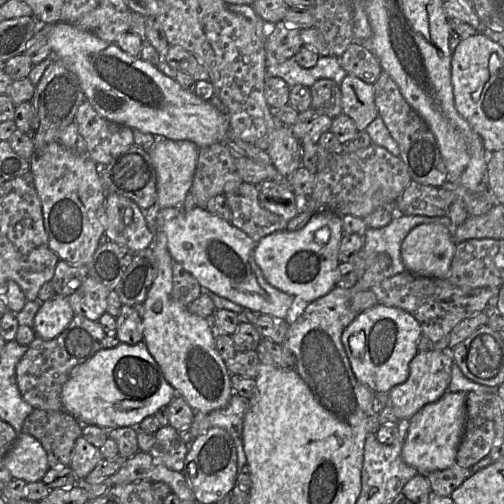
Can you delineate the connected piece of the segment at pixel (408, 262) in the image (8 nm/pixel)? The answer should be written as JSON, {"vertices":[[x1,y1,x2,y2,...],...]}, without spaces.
{"vertices":[[421,224,413,228,401,245,401,258,407,272,446,279,456,243,446,226]]}

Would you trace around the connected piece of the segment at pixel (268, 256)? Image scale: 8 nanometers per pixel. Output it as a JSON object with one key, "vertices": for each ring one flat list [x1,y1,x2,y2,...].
{"vertices":[[320,212,303,229,277,231,263,237,254,249,254,260,271,286,311,303,336,286,340,264,338,254,343,235,341,216]]}

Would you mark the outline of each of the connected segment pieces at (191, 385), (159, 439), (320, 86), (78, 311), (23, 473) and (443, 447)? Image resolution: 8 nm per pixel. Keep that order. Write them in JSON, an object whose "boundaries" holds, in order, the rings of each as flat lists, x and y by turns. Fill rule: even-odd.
{"boundaries":[[[155,231,151,248,156,259,156,277,144,303,136,307,142,318,143,341,165,380,194,411,208,415,229,403,234,394,231,386,232,375,215,347,216,336,212,333,211,321,190,312,174,295,174,260,163,231]],[[171,426,161,427,155,434,155,443,150,455,168,469,183,472,189,445,185,444,179,433]],[[331,79,317,80,311,87,311,107,332,119,342,113,340,86]],[[88,276,75,292,68,296,68,302,76,315,99,321,107,311,109,292,103,284]],[[18,433,2,462,13,478,26,483,41,481,49,469,47,453,41,443,24,433]],[[446,392,438,401,427,404,409,419,409,428,401,452,403,460,424,475,450,468,456,463,465,421,466,393]]]}

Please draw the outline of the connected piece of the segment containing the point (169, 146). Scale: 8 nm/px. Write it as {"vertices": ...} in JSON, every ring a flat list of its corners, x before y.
{"vertices":[[158,138,149,154,157,175,158,207,182,208,193,184,199,147,186,140]]}

